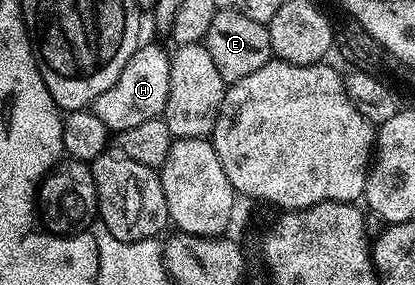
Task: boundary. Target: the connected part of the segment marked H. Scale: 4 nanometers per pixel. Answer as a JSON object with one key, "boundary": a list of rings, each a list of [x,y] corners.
{"boundary":[[[142,42],[135,53],[123,65],[119,73],[119,81],[111,85],[111,89],[99,93],[91,105],[91,110],[111,133],[120,133],[142,125],[145,121],[164,116],[167,105],[167,93],[171,83],[170,52],[164,51],[157,43]]]}

